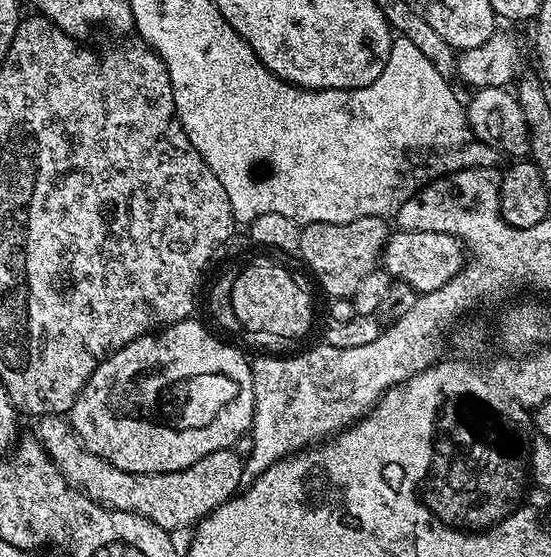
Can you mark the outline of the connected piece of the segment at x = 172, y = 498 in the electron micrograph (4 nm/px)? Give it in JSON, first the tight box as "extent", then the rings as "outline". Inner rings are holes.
{"extent":[37,412,246,532],"outline":[[[46,412],[37,422],[38,438],[55,463],[50,462],[58,470],[62,469],[66,478],[71,477],[84,484],[87,499],[103,502],[111,511],[134,511],[140,517],[155,522],[169,532],[176,532],[181,526],[193,527],[211,511],[222,506],[239,491],[240,482],[246,474],[243,457],[239,457],[232,448],[210,452],[208,456],[201,457],[196,464],[176,472],[129,474],[83,448],[78,435],[74,433],[65,417]]]}

